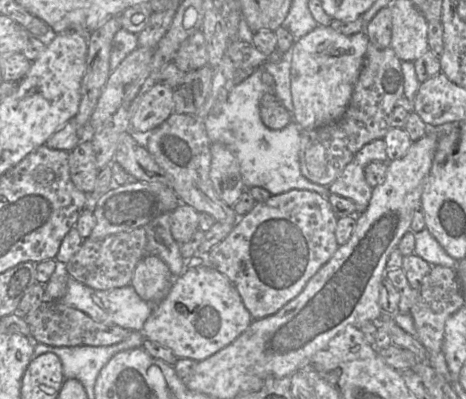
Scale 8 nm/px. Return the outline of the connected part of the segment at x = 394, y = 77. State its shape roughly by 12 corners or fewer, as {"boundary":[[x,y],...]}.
{"boundary":[[369,42],[345,114],[302,130],[302,175],[329,186],[384,138],[401,60]]}

